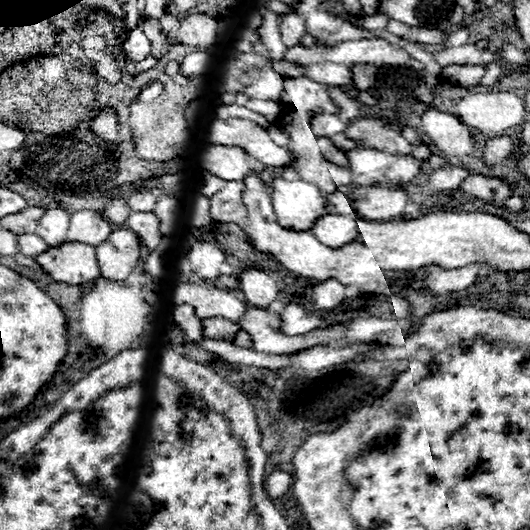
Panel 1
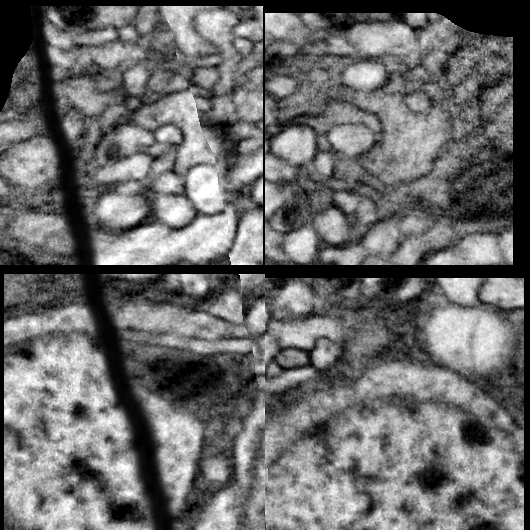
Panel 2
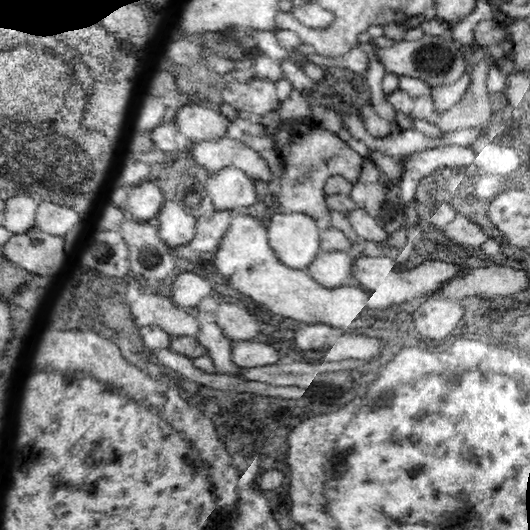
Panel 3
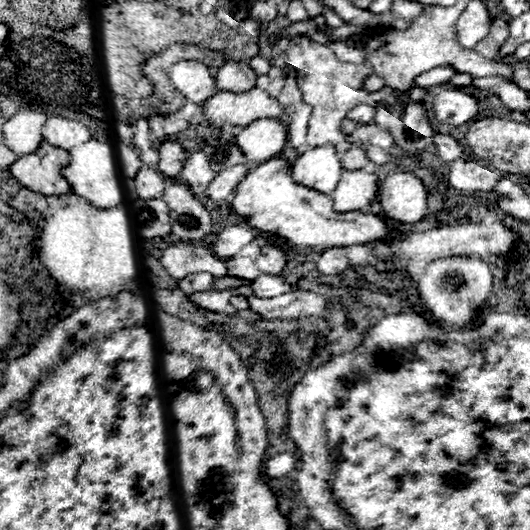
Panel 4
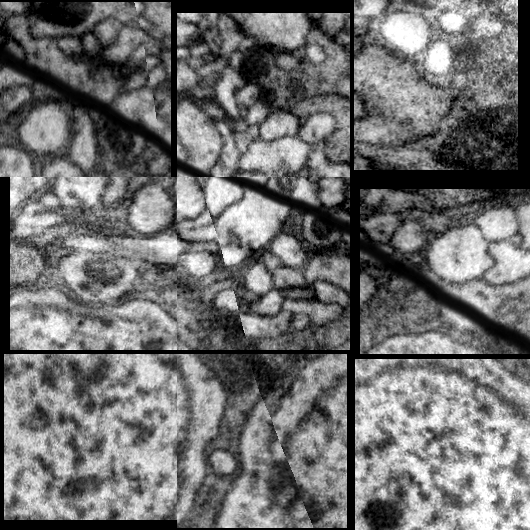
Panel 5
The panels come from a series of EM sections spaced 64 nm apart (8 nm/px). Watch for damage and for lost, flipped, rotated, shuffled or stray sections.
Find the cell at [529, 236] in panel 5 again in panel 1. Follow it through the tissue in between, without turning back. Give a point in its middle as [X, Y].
[52, 229]

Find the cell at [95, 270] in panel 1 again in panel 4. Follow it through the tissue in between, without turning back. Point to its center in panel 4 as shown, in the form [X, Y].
[41, 172]

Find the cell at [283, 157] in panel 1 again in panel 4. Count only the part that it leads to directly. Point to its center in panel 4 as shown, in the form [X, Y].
[221, 109]

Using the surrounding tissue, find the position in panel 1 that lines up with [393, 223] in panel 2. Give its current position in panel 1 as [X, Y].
[167, 205]

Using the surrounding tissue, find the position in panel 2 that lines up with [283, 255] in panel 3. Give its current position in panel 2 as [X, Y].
[216, 206]

